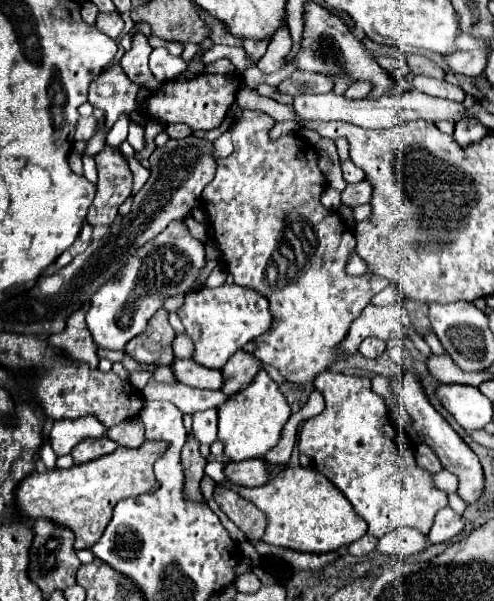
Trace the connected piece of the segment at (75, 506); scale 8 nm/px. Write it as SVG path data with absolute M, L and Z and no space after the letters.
M144 442L136 450L116 448L112 454L98 458L94 462L86 462L80 466L72 466L68 470L52 468L44 474L32 472L22 480L16 488L16 514L24 520L46 518L56 522L58 526L70 528L76 536L74 550L90 550L98 538L102 536L106 524L112 518L114 506L130 496L140 496L156 490L154 462L166 452L168 444L164 442Z

